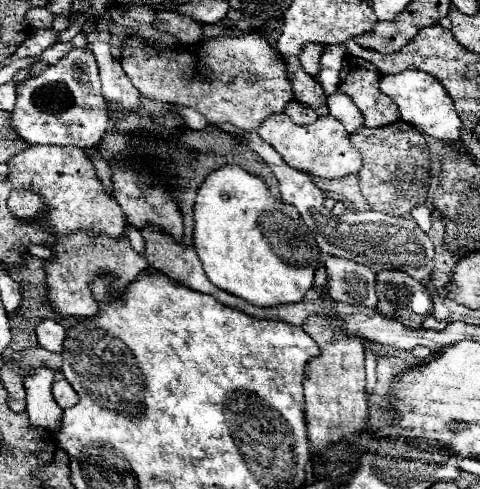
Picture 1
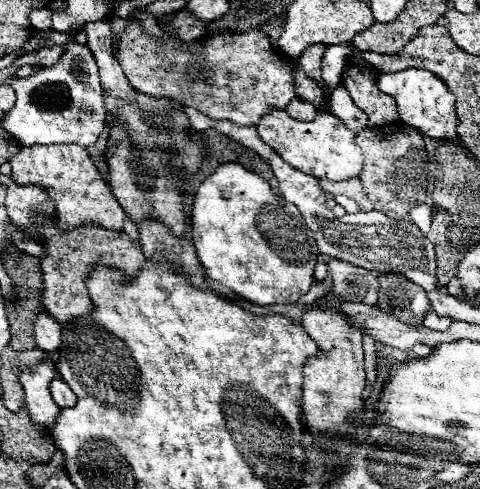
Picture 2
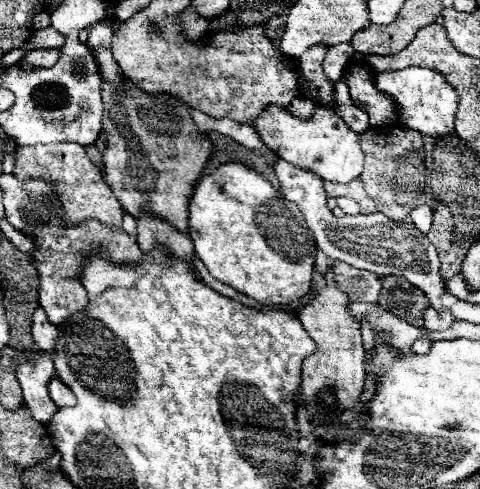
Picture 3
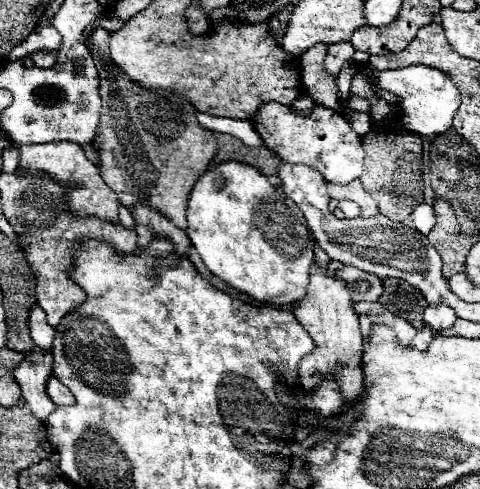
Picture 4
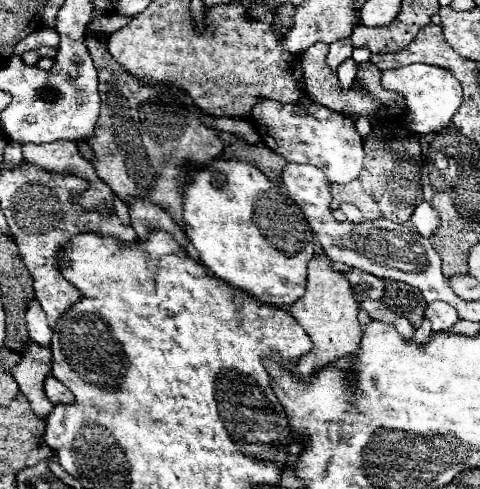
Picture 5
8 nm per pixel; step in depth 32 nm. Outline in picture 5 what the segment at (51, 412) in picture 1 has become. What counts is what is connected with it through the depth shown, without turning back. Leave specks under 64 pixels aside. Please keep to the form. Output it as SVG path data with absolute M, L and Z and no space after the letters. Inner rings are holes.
M28 340L28 348L22 352L22 360L12 368L12 376L20 390L30 400L36 416L44 418L50 414L54 404L44 396L44 378L50 374L52 352L50 348L40 348L36 342Z

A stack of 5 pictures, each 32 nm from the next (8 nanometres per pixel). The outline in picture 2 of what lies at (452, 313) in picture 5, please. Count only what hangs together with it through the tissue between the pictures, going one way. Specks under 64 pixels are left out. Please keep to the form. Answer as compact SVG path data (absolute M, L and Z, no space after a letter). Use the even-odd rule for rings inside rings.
M430 310L424 320L424 326L432 328L432 330L446 330L450 324L452 324L450 316L438 316L434 310Z

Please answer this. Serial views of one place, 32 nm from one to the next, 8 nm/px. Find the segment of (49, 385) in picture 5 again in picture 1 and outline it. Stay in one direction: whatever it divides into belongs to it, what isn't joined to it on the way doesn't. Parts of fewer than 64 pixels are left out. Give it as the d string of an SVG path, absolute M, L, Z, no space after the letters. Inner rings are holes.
M60 378L60 380L56 380L52 384L52 394L54 394L54 400L58 402L60 408L70 408L70 406L74 406L78 402L76 392L72 390L72 386L64 378Z

